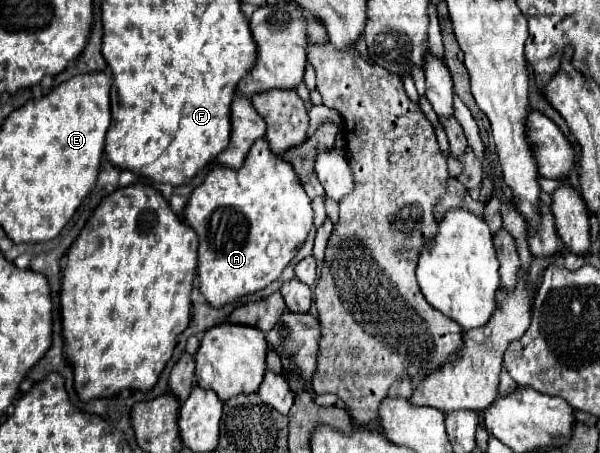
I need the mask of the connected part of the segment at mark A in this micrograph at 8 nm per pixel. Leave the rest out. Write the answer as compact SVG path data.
M259 138L247 152L245 164L239 170L225 166L209 170L205 180L191 192L183 222L187 222L199 238L199 290L211 306L221 308L239 296L263 290L281 276L283 268L293 260L313 226L313 208L293 166L281 156L271 154L267 142Z

